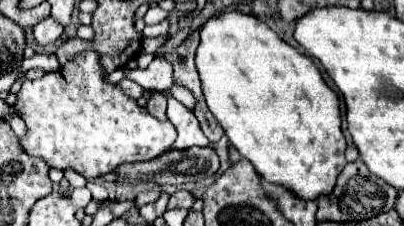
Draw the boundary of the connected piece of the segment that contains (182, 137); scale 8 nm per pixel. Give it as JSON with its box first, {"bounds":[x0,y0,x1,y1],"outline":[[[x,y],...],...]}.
{"bounds":[168,99,210,153],"outline":[[[168,99],[168,121],[178,131],[176,143],[172,143],[172,147],[168,149],[168,153],[174,151],[174,149],[184,151],[184,149],[190,149],[194,145],[198,145],[198,147],[210,145],[208,139],[206,139],[206,135],[202,133],[200,125],[198,125],[196,115],[190,109],[186,109],[182,103],[178,103],[176,99]]]}

